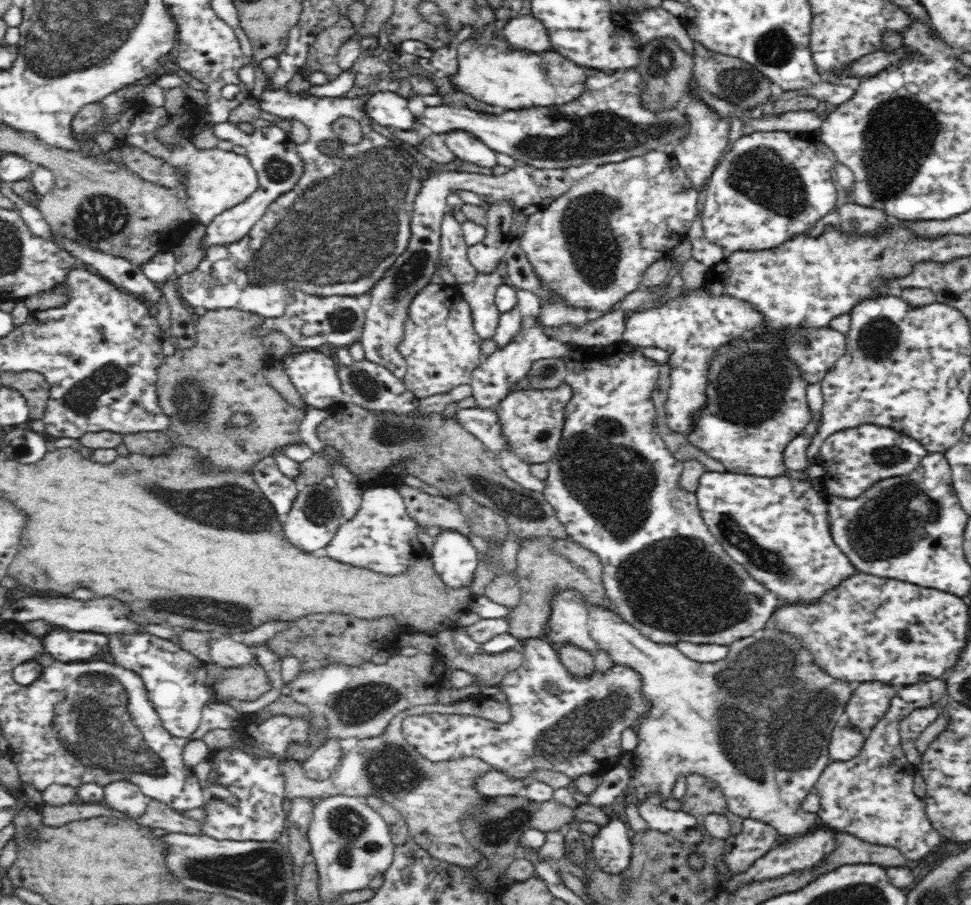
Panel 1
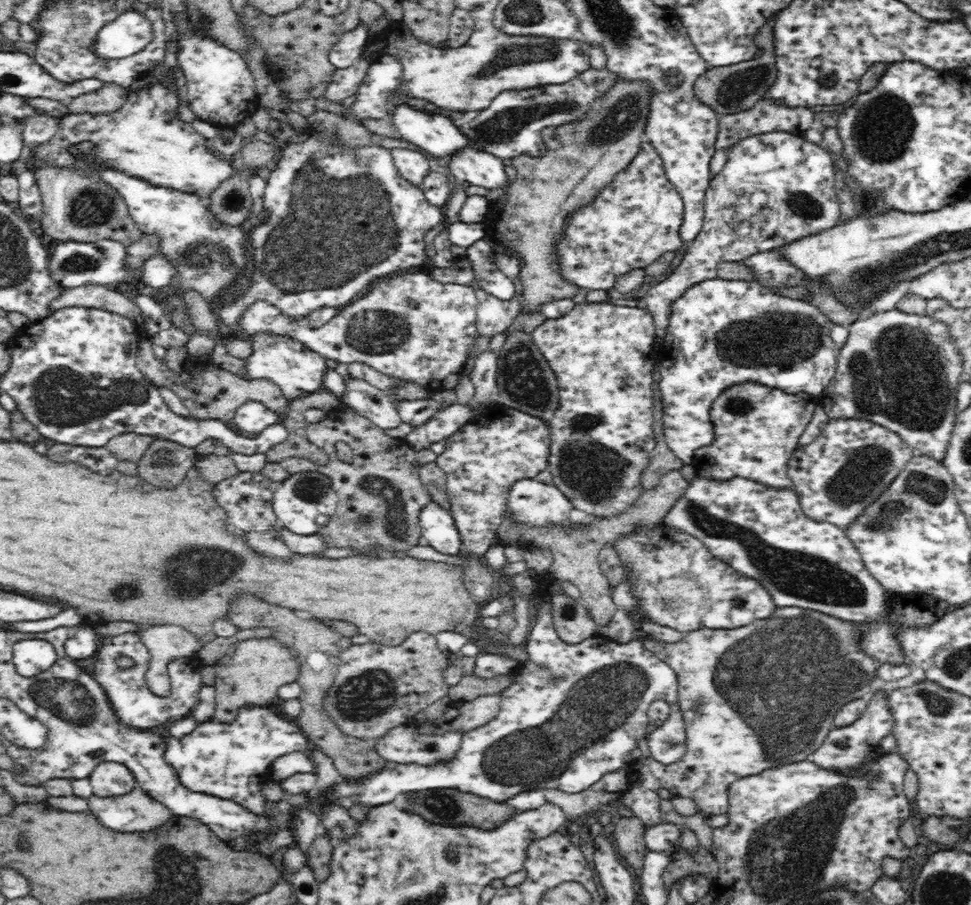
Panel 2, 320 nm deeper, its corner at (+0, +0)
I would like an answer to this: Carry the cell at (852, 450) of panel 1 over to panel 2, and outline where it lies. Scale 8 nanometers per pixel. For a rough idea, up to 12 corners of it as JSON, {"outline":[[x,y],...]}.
{"outline":[[828,418],[788,478],[810,520],[847,530],[917,452]]}

